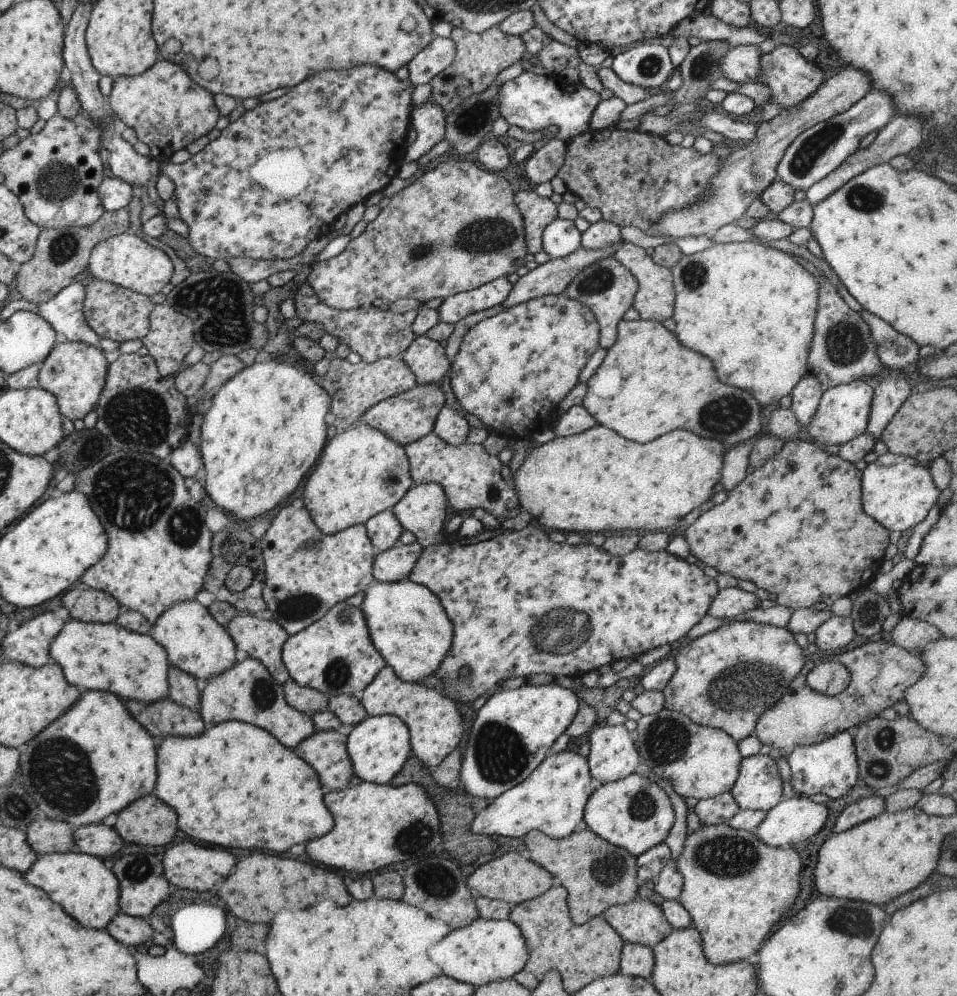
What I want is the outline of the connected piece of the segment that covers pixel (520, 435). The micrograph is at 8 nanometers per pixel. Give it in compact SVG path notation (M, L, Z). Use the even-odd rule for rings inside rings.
M563 293L546 294L542 297L535 297L528 301L511 305L496 313L494 316L488 316L476 322L464 335L459 345L457 354L453 363L449 367L449 388L455 400L467 412L476 416L484 426L490 429L490 432L495 432L507 440L531 440L533 434L543 430L544 427L549 427L552 424L554 414L557 412L557 404L565 398L565 394L578 384L579 372L585 366L585 362L589 360L589 356L598 349L598 340L600 336L600 326L592 310L589 310L585 303L579 302L577 299L569 298Z

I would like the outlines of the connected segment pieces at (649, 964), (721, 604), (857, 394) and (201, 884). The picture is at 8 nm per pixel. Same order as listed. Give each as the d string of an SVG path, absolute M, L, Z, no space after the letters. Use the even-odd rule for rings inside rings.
M624 942L621 949L619 973L649 980L653 965L653 953L649 947Z
M738 587L719 589L706 614L717 618L733 618L749 609L759 608L758 602L755 593L746 592Z
M857 379L849 384L837 385L824 390L815 412L809 419L808 426L805 428L804 436L821 447L826 444L841 446L844 442L865 432L872 403L872 387L873 385Z
M182 842L171 846L161 857L161 860L165 878L173 886L173 889L189 888L189 890L195 890L195 892L216 890L217 882L225 880L237 864L237 858L231 852L227 854L227 850L197 846L197 844L191 844L191 842Z

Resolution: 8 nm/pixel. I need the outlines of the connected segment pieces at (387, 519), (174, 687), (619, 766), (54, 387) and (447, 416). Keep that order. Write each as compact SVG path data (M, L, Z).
M391 510L372 516L368 521L364 522L363 526L371 541L375 555L398 544L397 538L399 538L401 531L404 530Z
M170 664L167 671L168 698L175 704L199 710L201 684L194 676Z
M597 722L589 734L589 754L586 756L588 771L593 780L601 784L612 783L635 773L642 765L629 731L623 725L607 726Z
M59 339L45 360L38 366L38 386L53 394L61 416L81 420L94 410L105 384L108 363L99 348Z
M443 406L436 416L432 433L444 443L457 446L463 443L469 428L461 414Z

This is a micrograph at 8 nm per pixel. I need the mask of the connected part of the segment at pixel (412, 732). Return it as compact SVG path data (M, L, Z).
M387 665L357 696L367 716L395 715L408 726L411 755L427 768L436 767L452 750L461 746L464 731L458 704L439 689L403 682Z

